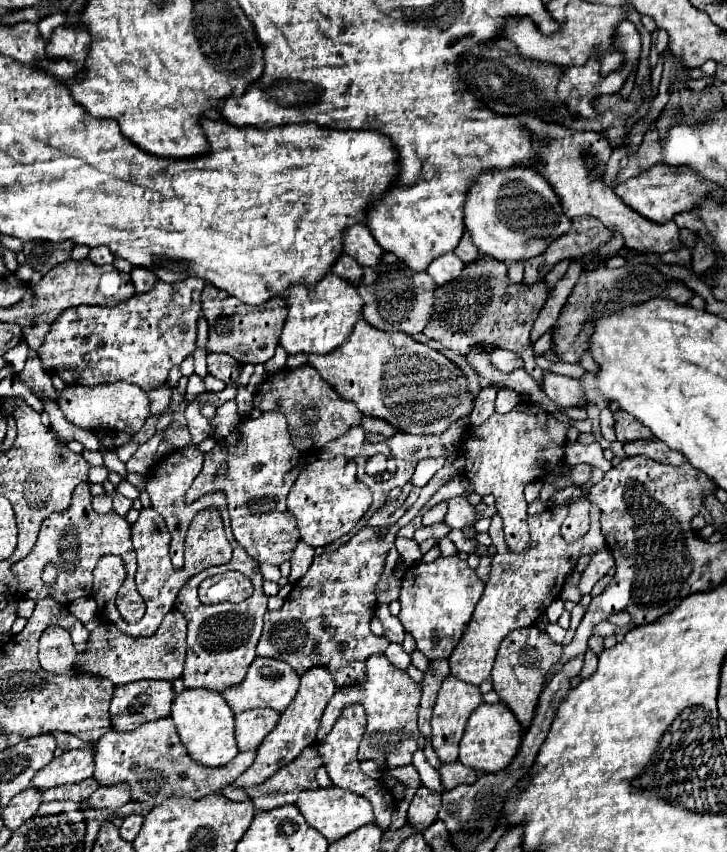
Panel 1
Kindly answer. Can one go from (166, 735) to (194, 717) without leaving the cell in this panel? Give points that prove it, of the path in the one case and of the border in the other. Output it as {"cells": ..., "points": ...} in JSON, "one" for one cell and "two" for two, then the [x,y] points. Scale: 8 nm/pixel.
{"cells":"two","points":[[170,717],[173,719],[181,742],[183,742],[189,756],[195,762],[206,767],[213,767],[214,769],[220,766]]}

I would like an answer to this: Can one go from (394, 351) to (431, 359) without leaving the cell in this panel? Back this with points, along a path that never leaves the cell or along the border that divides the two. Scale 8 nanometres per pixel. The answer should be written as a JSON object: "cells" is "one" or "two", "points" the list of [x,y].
{"cells":"one","points":[[413,348]]}

